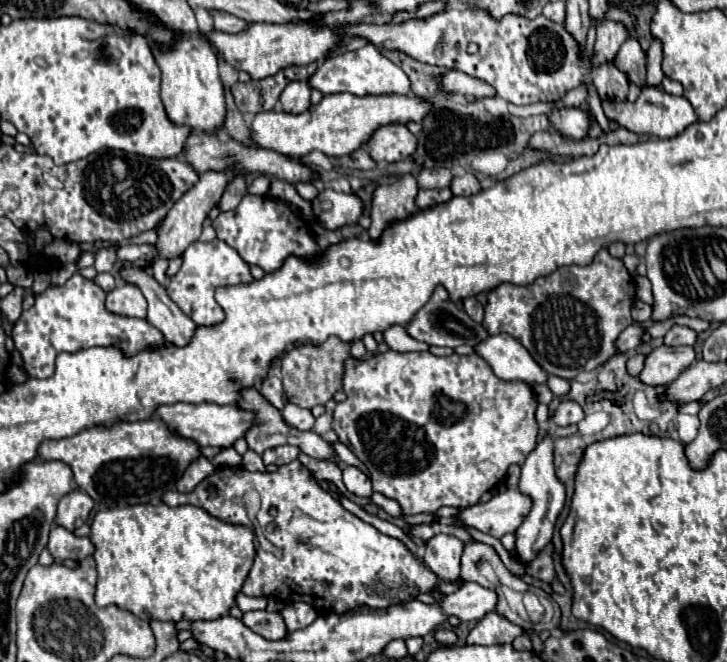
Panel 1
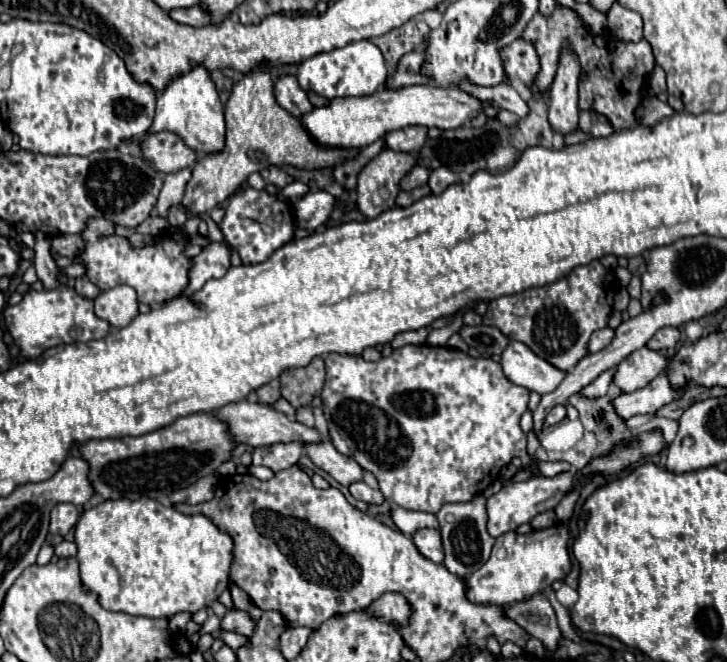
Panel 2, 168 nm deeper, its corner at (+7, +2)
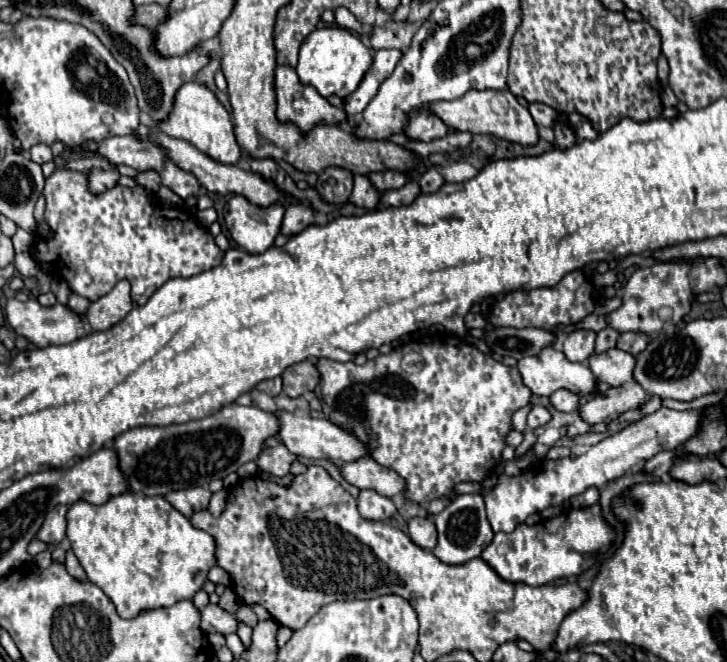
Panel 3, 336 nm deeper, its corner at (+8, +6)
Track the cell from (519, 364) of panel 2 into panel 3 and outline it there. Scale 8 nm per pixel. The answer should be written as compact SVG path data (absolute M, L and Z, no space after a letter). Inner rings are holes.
M544 347L536 357L524 357L516 363L522 383L540 397L550 397L558 389L570 389L580 395L594 391L594 375L584 363L570 363L556 347Z

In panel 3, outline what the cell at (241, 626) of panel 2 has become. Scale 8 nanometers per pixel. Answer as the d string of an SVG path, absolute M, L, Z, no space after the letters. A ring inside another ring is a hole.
M208 605L202 609L202 623L200 623L204 633L236 633L238 621L232 613L220 609L218 605Z

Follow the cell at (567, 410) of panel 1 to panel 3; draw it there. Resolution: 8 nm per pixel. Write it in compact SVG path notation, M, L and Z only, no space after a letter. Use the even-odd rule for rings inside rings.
M534 405L532 411L528 413L528 429L542 427L542 425L546 425L550 419L552 419L552 415L550 415L550 411L548 411L546 407L542 407L542 405Z

